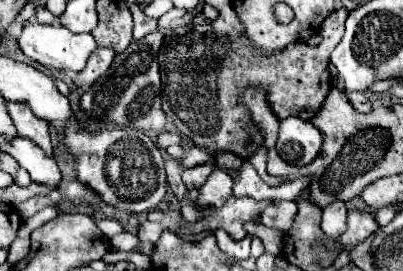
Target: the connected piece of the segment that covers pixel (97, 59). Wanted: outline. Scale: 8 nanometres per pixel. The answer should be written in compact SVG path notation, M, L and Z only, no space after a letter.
M97 48L91 54L87 66L79 74L73 76L73 86L77 86L79 92L85 92L99 76L103 76L109 70L113 58L115 58L113 48Z

